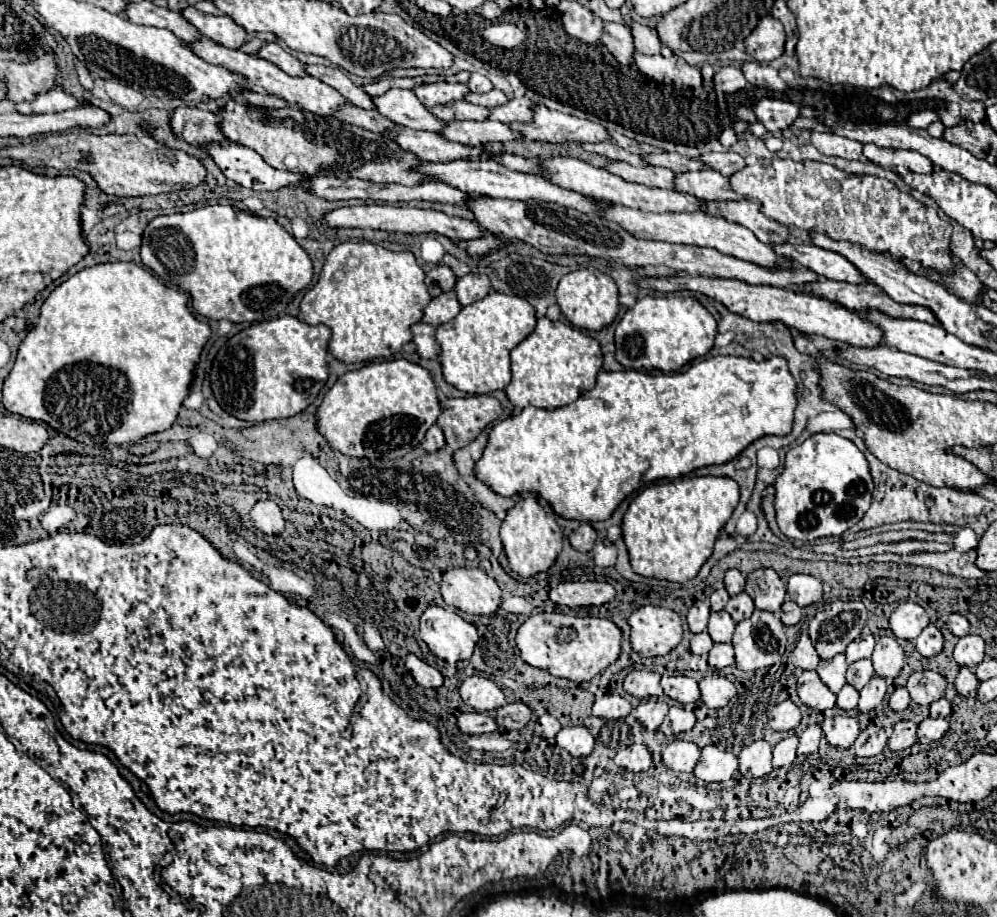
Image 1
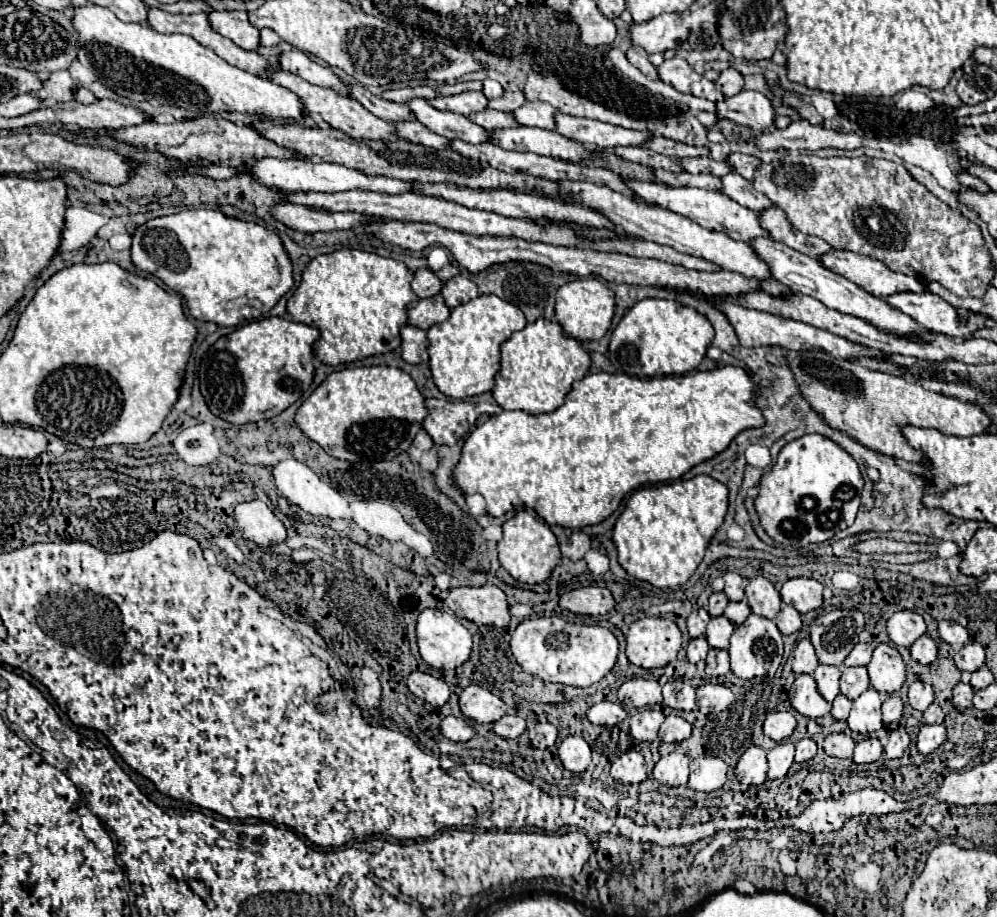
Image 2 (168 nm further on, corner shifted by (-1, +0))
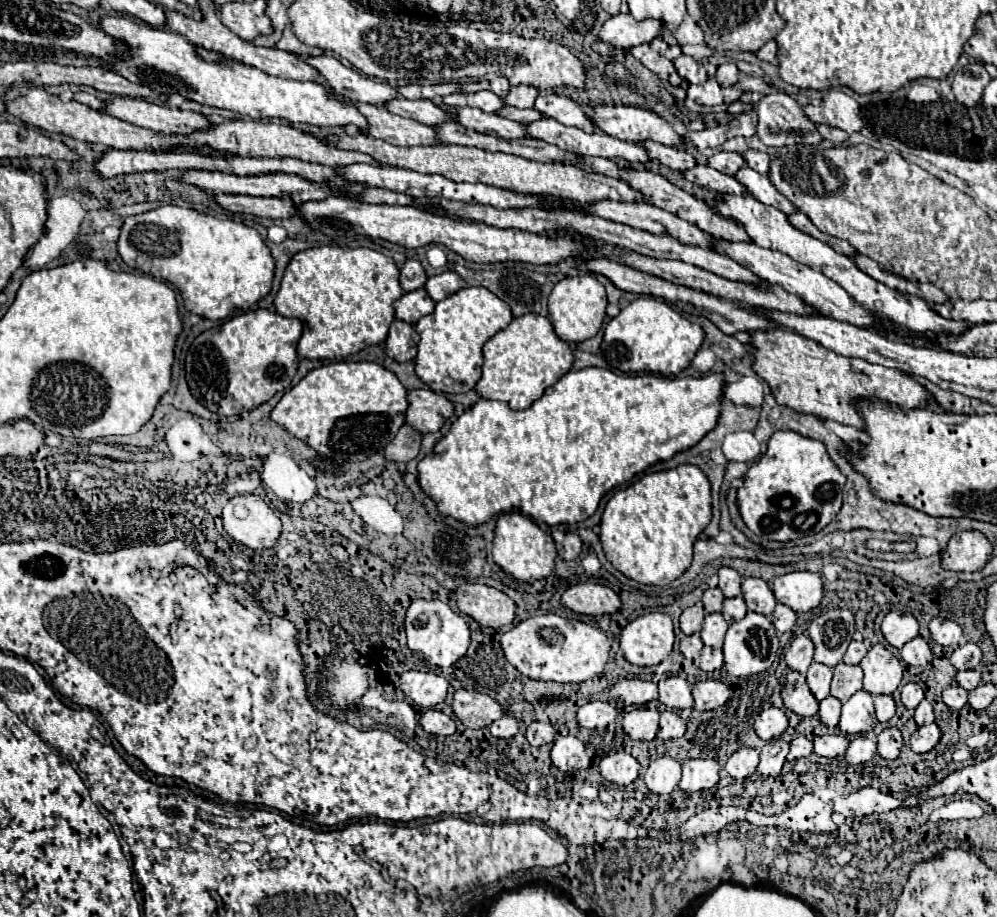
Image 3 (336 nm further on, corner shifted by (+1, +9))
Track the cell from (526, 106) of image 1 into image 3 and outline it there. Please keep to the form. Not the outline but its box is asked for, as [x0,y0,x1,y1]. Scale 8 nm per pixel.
[534,94,594,132]

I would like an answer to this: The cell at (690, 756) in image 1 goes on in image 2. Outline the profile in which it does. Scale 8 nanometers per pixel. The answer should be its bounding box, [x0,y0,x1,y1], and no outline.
[652,753,690,787]

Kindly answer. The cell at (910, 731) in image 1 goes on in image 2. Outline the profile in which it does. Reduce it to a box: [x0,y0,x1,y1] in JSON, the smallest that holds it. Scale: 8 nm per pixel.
[884,729,910,759]

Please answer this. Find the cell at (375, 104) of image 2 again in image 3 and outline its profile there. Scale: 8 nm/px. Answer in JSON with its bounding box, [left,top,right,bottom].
[386,98,450,126]

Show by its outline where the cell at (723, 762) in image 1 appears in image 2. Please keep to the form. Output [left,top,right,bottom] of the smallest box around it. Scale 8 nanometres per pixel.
[688,757,728,791]

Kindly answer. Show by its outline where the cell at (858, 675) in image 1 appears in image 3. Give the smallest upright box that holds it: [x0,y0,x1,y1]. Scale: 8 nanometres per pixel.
[832,662,862,702]

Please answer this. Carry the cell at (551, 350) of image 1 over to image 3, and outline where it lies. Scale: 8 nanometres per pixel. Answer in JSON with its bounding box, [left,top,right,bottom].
[476,314,574,410]

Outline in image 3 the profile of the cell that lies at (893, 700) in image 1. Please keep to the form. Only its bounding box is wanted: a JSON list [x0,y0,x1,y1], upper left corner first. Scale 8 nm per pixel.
[874,694,896,722]

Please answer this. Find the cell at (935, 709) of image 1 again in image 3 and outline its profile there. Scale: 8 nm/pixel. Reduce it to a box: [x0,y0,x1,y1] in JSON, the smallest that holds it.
[914,700,934,726]

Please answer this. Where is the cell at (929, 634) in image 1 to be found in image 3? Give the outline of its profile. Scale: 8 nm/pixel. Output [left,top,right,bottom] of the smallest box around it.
[900,636,932,666]

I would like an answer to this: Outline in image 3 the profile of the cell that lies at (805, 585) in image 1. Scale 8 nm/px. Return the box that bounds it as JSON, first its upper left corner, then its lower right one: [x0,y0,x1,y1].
[772,572,822,612]

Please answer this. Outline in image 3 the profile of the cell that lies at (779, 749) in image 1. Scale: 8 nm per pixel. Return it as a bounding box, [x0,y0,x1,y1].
[758,738,788,776]

